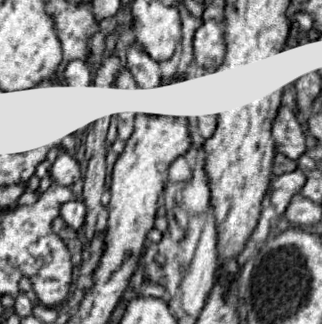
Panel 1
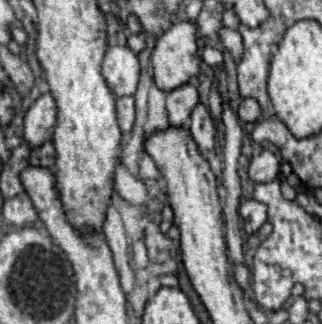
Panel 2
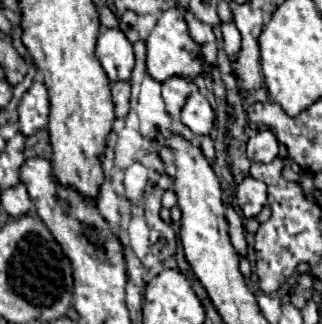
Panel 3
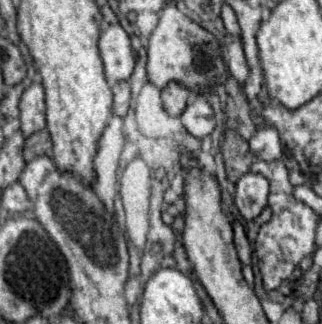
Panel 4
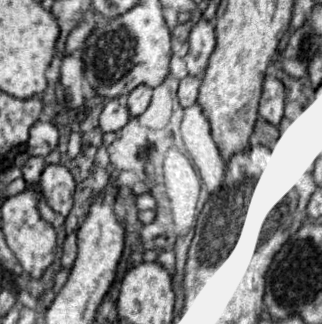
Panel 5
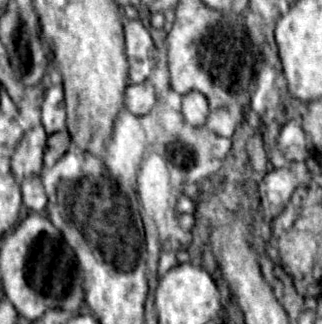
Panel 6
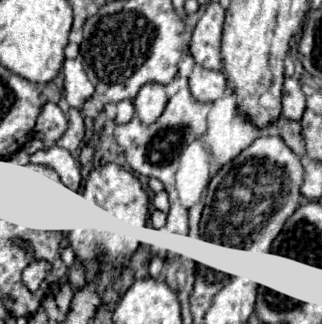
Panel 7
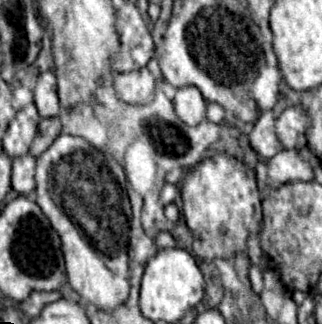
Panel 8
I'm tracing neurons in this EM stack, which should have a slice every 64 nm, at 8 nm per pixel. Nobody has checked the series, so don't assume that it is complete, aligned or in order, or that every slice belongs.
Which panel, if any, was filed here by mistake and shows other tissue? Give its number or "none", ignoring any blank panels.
none

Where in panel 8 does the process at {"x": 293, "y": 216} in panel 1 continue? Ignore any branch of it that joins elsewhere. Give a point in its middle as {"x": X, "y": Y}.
{"x": 24, "y": 166}

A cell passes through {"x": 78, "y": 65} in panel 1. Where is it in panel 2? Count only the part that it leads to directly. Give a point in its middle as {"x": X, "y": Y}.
{"x": 249, "y": 112}

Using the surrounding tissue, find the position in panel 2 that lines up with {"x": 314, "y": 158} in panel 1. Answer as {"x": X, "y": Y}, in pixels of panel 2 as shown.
{"x": 14, "y": 149}

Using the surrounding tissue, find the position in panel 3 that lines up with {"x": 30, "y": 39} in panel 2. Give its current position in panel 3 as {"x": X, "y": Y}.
{"x": 21, "y": 30}

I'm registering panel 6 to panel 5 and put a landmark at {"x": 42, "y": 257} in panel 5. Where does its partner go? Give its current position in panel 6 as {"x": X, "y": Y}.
{"x": 291, "y": 262}

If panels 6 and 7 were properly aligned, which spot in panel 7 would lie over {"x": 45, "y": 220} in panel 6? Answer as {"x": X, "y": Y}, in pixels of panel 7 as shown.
{"x": 301, "y": 208}

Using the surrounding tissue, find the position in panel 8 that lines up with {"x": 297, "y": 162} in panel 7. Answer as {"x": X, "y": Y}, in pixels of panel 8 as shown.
{"x": 40, "y": 159}

